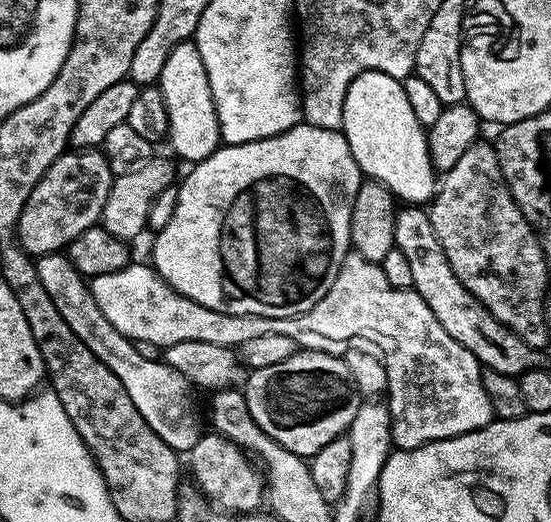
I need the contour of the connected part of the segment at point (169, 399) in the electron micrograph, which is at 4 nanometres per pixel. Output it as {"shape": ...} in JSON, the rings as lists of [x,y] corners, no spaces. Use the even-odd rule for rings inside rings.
{"shape":[[[54,252],[42,255],[35,260],[35,263],[48,297],[55,302],[60,317],[67,322],[72,333],[75,333],[76,337],[79,337],[80,341],[83,341],[84,345],[88,346],[88,349],[116,374],[116,377],[119,377],[125,392],[128,393],[128,397],[131,398],[144,421],[148,422],[149,428],[172,450],[189,453],[195,447],[202,431],[192,416],[185,415],[190,403],[192,385],[184,375],[172,369],[165,360],[145,360],[140,353],[137,353],[133,340],[124,337],[101,312],[91,295],[85,276],[75,269],[67,254]]]}

